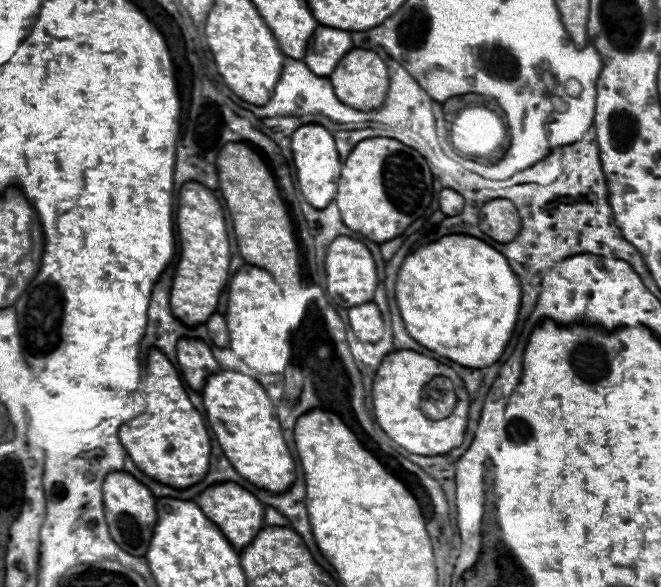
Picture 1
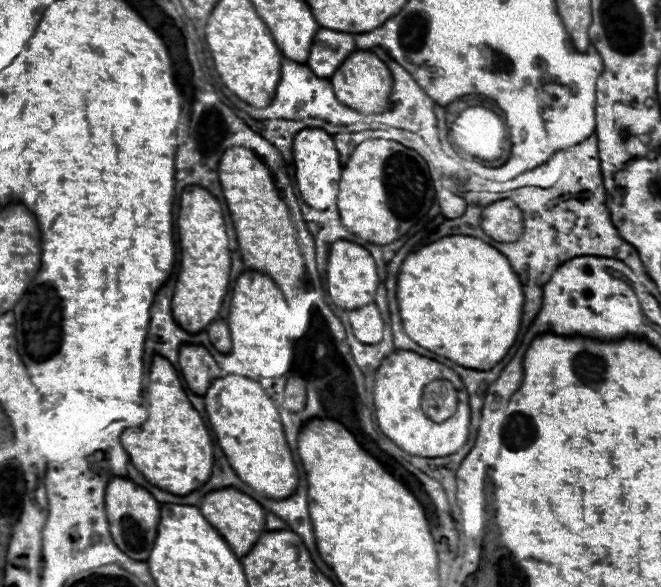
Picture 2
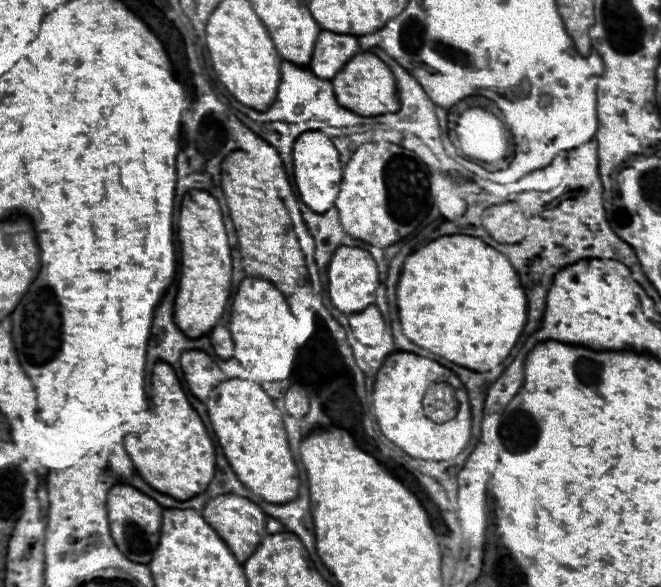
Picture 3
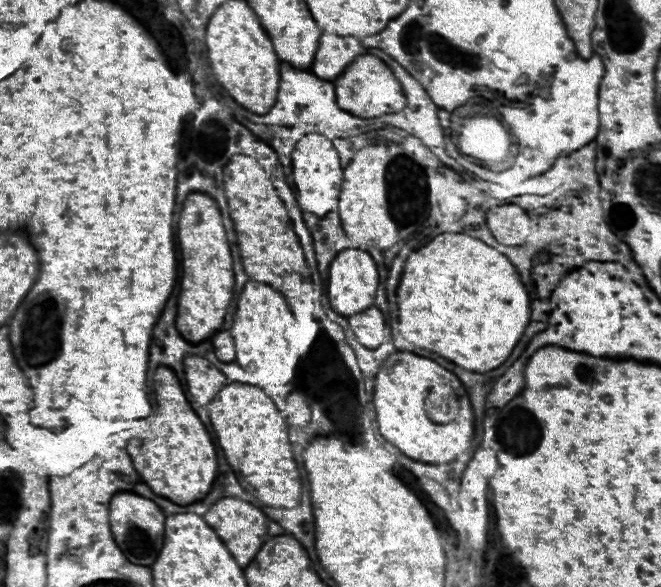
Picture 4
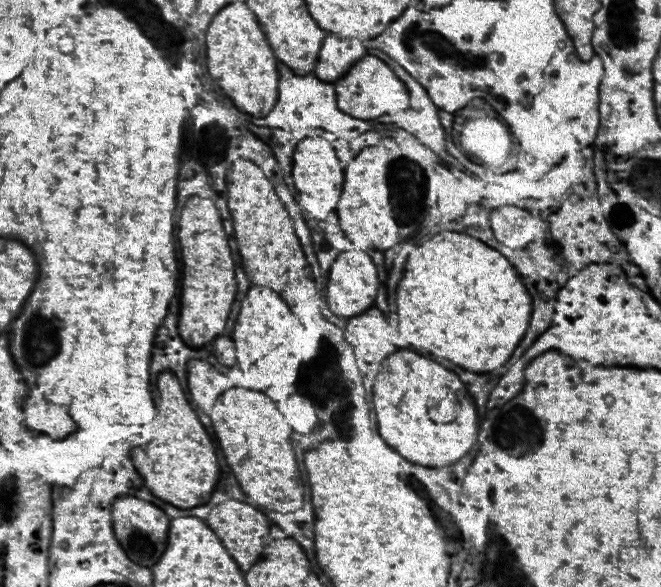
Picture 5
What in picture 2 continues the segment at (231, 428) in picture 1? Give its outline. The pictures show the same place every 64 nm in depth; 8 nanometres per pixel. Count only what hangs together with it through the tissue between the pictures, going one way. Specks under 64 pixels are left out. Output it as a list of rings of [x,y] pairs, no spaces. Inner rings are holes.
[[[230,374],[212,382],[204,404],[218,444],[238,478],[270,500],[292,496],[298,486],[298,476],[294,476],[298,470],[284,436],[278,408],[264,388],[250,378]]]

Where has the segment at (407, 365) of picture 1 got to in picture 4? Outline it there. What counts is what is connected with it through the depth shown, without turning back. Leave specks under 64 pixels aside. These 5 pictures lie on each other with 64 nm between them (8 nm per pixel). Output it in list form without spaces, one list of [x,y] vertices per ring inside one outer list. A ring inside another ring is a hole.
[[[396,352],[384,360],[374,382],[374,408],[376,408],[378,430],[384,436],[384,440],[416,462],[426,464],[454,462],[466,448],[470,448],[470,442],[474,438],[474,412],[460,380],[452,372],[442,368],[438,362],[424,356],[416,356],[412,352]],[[432,374],[450,376],[452,378],[450,382],[454,382],[454,390],[460,390],[456,392],[460,410],[452,422],[436,424],[426,416],[424,394],[426,386],[430,386]]]

